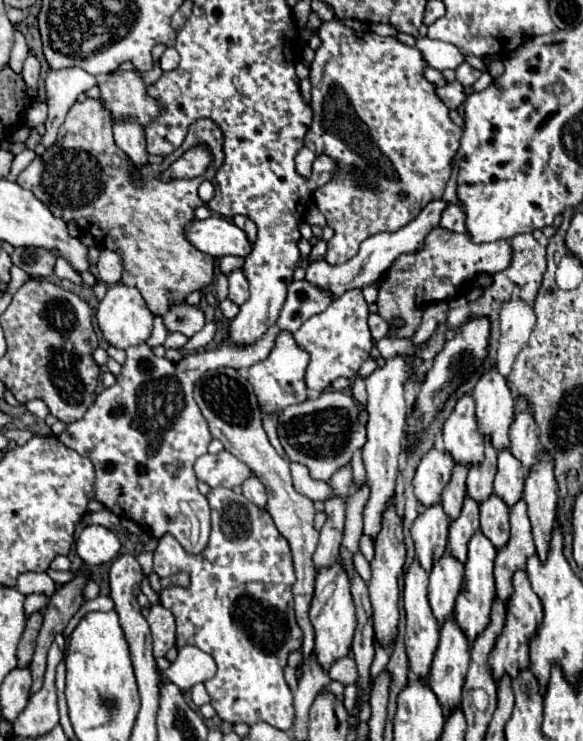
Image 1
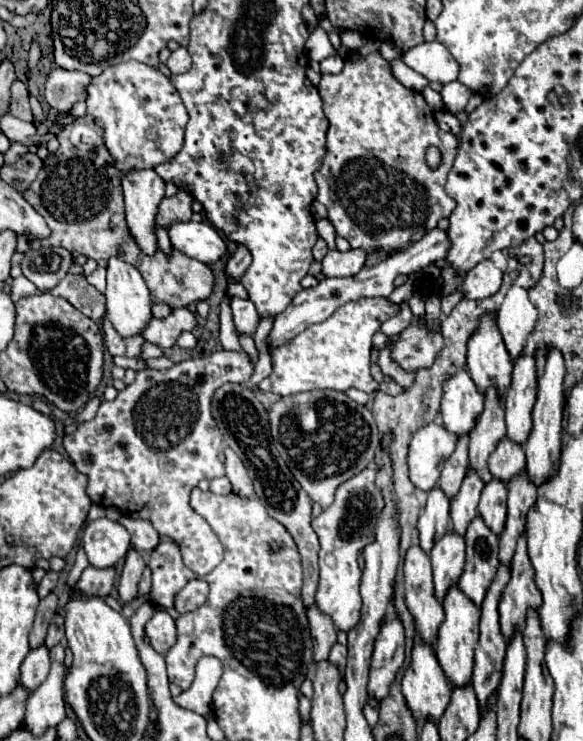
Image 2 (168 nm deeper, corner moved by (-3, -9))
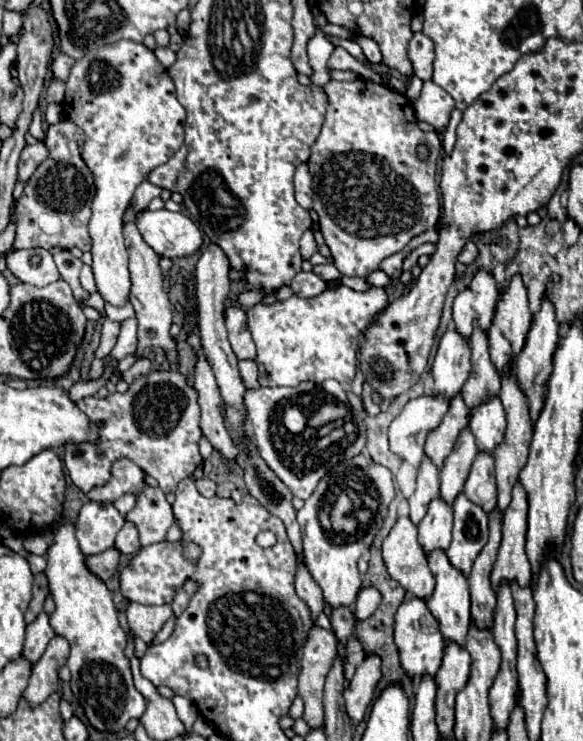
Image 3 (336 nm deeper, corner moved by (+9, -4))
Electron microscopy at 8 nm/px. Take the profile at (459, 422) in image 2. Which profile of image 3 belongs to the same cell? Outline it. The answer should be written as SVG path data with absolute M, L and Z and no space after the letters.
M448 328L440 338L438 352L432 364L434 374L434 394L444 394L452 400L468 380L470 372L470 344L468 340L456 330Z

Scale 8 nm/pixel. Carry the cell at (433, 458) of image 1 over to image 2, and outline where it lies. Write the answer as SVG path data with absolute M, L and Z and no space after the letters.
M430 423L418 429L408 451L410 481L422 491L432 491L438 485L444 457L448 457L454 447L456 435L448 433L444 427Z

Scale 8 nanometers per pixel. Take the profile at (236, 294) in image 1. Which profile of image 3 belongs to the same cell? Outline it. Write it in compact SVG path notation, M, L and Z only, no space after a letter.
M228 308L226 310L226 328L228 328L228 338L232 344L232 350L238 356L238 360L254 360L256 348L252 344L252 336L246 326L246 312L240 308Z

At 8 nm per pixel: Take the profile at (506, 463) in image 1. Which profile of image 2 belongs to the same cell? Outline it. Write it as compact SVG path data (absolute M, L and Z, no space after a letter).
M502 439L496 447L496 451L488 459L490 473L504 483L512 481L512 477L516 477L516 473L522 473L524 467L526 467L524 449L508 439Z

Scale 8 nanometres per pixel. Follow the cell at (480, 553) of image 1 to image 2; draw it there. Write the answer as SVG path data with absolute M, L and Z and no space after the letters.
M476 517L466 531L466 567L458 581L458 589L476 607L482 605L498 565L498 537L484 525L482 517Z

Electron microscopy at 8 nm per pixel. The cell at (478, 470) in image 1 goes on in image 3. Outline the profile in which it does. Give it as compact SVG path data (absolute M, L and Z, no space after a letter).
M474 324L474 332L470 336L470 348L472 348L472 358L470 358L472 372L462 388L462 394L466 406L474 408L488 396L500 392L500 374L490 360L488 332L482 330L478 324Z

